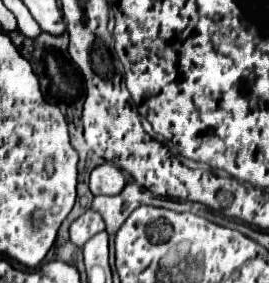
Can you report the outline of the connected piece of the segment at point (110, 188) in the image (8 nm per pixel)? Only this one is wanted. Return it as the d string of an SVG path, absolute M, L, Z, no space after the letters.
M105 162L101 166L97 166L93 172L91 172L91 180L89 180L89 186L91 186L91 192L97 196L97 194L105 194L105 196L113 196L113 194L119 194L125 186L125 178L123 174L119 172L119 168L115 168L113 164Z

